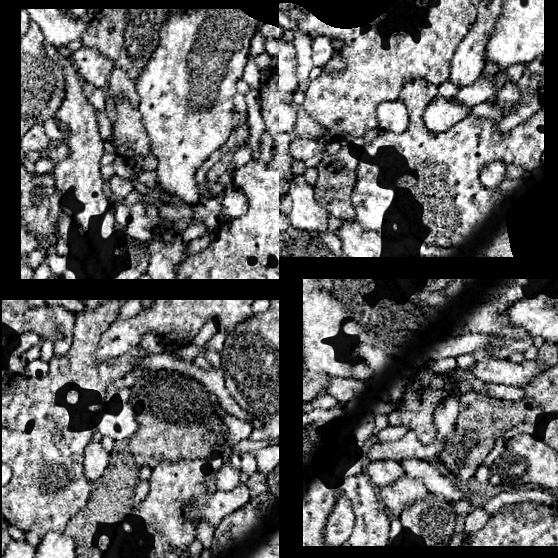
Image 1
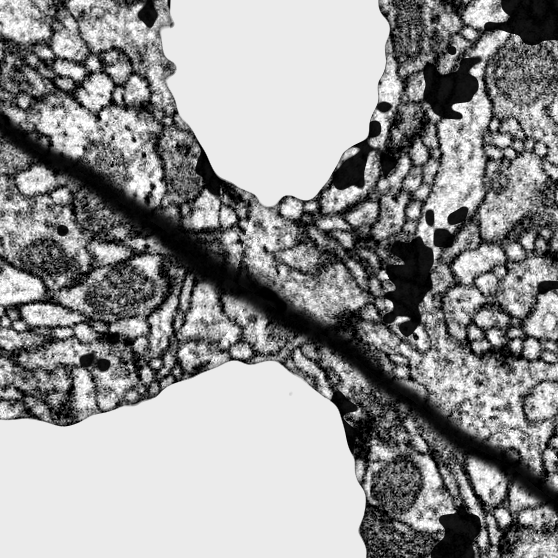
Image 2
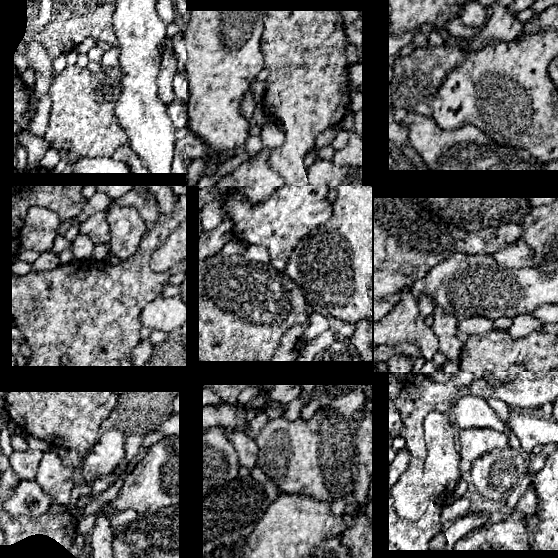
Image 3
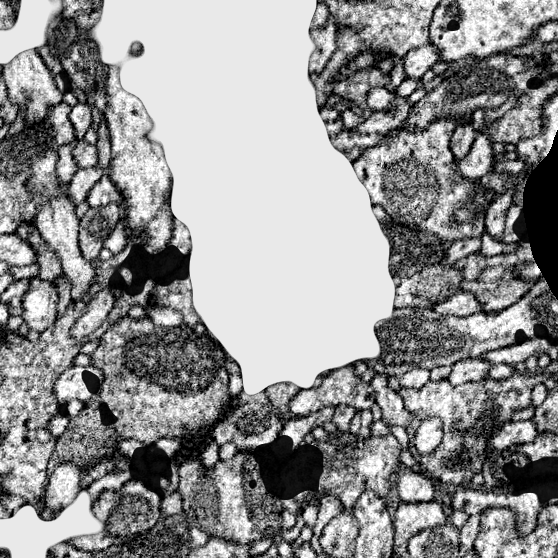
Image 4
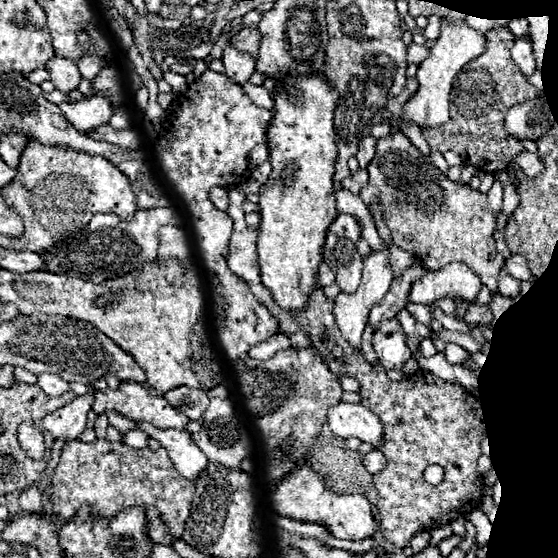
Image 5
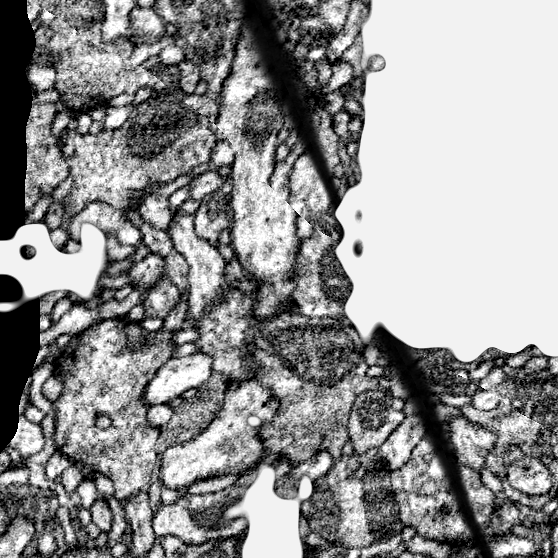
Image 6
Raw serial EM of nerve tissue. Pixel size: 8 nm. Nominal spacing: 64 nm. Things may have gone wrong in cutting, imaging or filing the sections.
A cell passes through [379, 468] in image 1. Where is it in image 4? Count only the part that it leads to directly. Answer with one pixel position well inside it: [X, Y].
[411, 487]

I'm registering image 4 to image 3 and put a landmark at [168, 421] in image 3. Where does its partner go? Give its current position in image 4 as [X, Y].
[113, 460]

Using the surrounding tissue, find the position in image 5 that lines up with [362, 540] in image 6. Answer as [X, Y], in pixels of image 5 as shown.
[220, 557]

